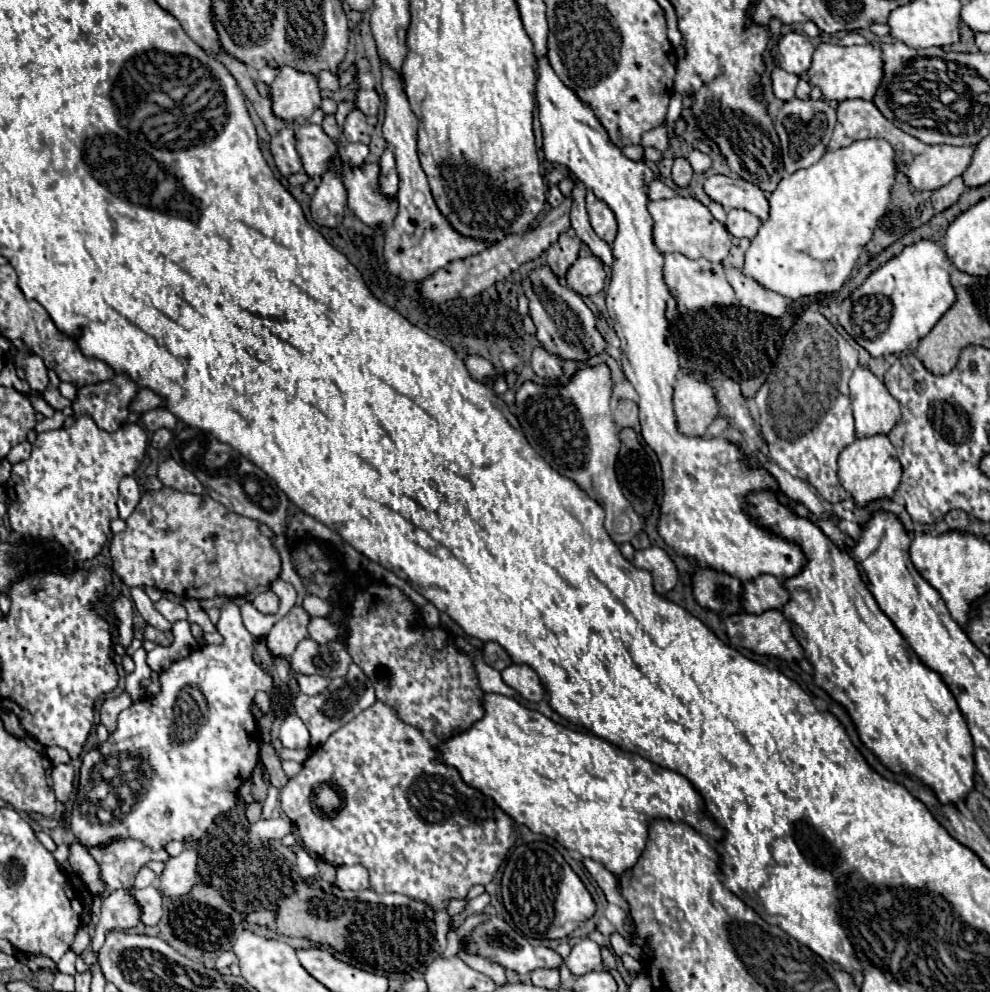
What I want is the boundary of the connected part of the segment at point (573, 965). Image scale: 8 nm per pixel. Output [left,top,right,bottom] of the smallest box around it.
[568,938,602,976]

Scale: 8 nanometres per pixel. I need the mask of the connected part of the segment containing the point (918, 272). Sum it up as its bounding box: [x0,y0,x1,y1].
[838,240,956,356]

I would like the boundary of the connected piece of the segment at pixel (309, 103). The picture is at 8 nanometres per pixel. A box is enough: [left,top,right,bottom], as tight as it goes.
[272,68,320,122]

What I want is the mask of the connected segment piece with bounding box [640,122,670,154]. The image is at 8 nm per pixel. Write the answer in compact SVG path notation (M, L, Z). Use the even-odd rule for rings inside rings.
M667 122L660 126L660 128L656 128L656 130L646 132L644 138L640 140L640 144L642 146L654 146L656 150L660 150L664 154L668 150L668 144L670 144L670 140L668 140Z

